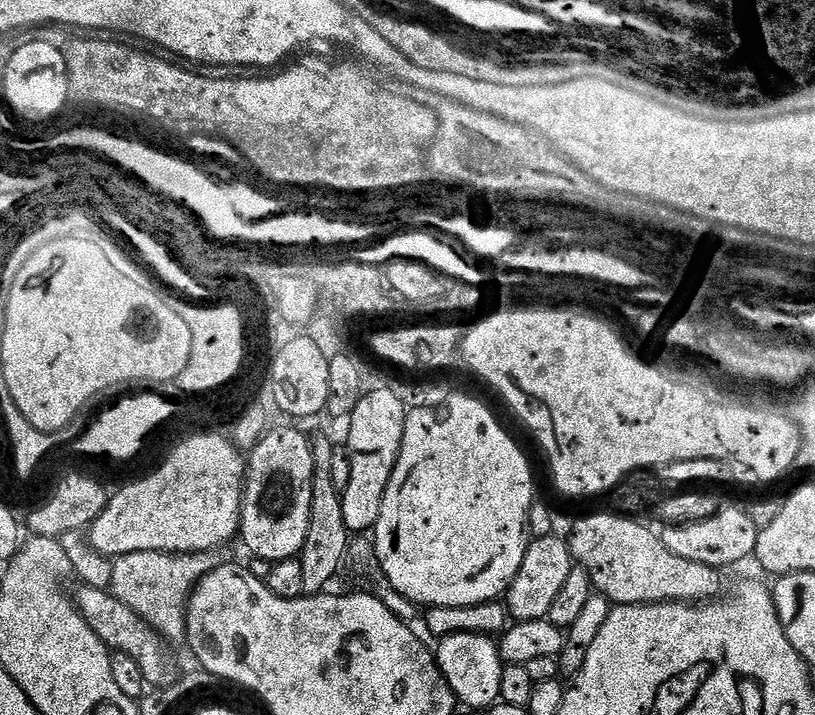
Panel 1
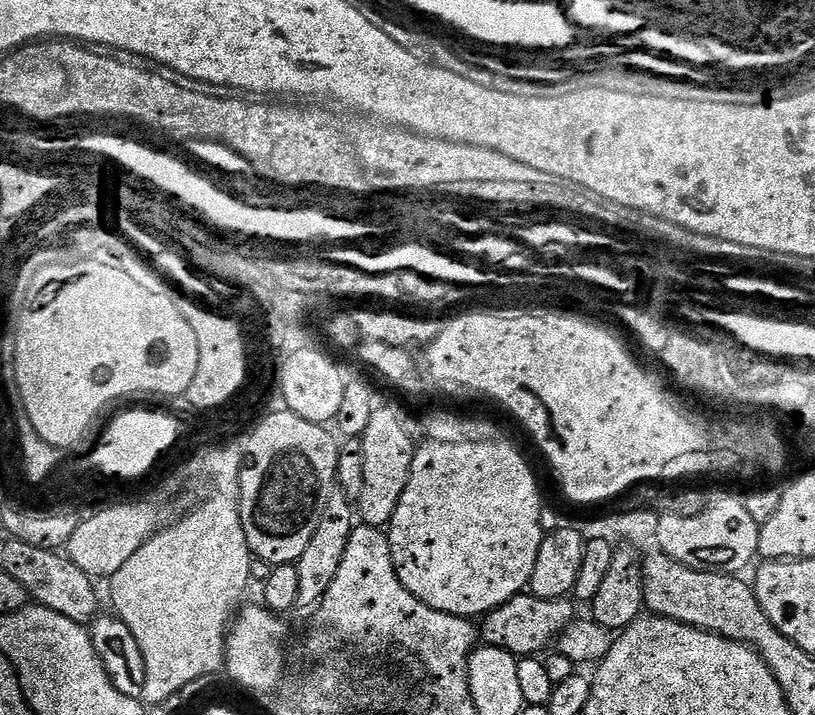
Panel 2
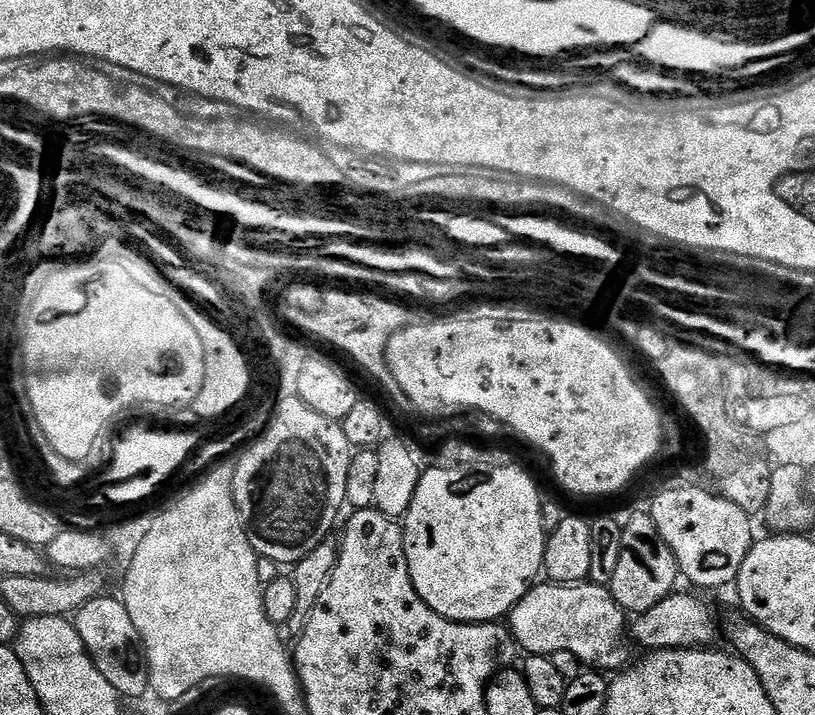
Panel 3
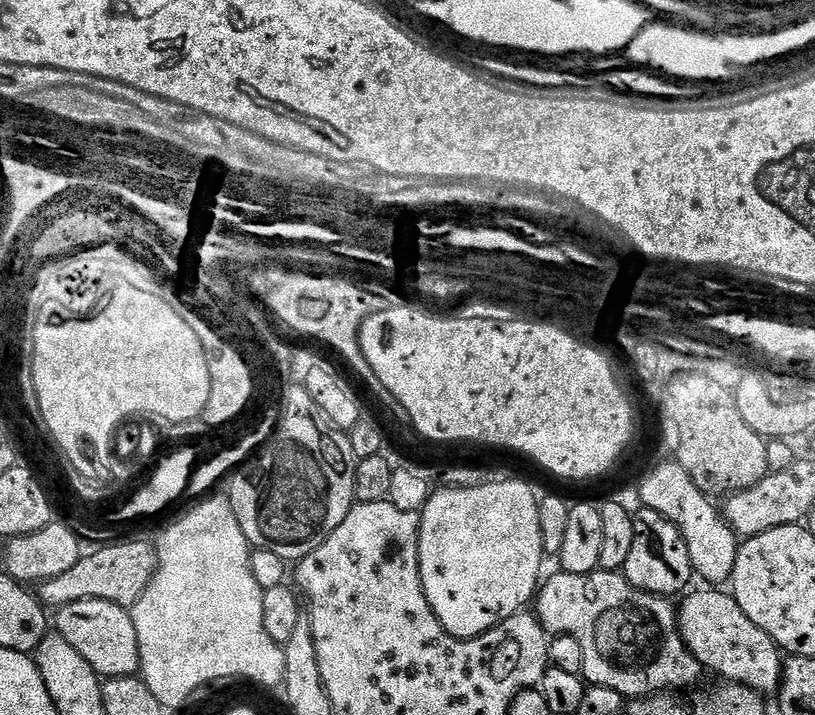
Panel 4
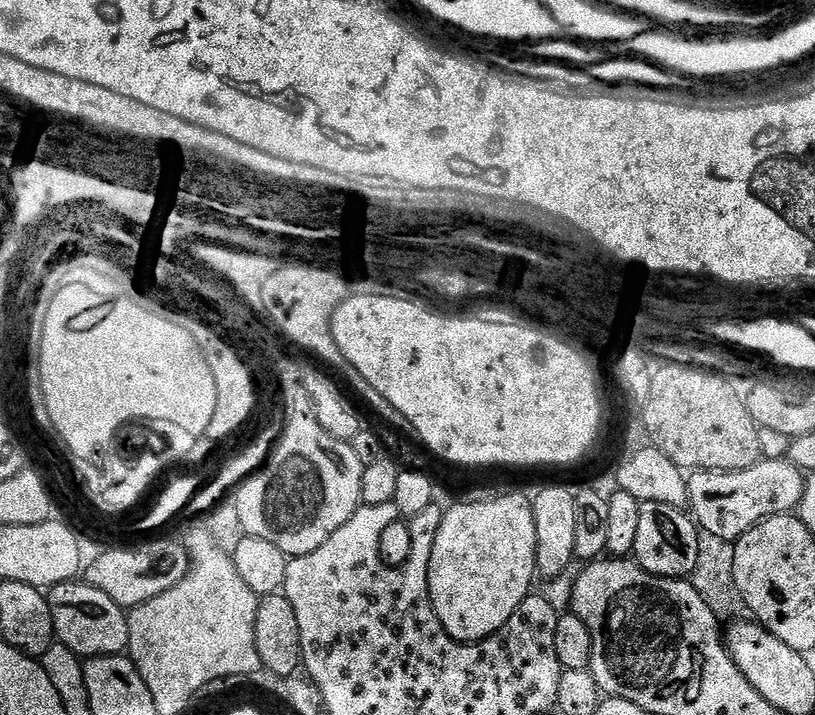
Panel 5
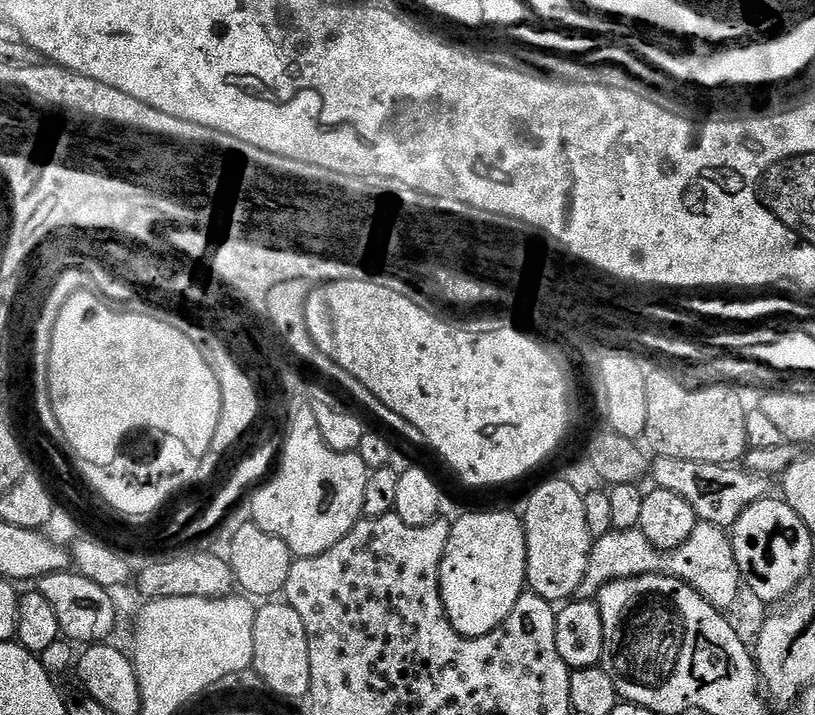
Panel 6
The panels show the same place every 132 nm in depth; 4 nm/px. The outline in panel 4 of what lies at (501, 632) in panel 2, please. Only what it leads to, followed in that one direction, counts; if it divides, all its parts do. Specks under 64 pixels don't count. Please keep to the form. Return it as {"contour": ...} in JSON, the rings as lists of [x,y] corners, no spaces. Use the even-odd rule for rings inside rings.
{"contour":[[[556,570],[547,580],[548,577],[539,585],[534,597],[536,617],[552,636],[578,638],[584,651],[583,679],[589,685],[618,690],[625,698],[647,698],[676,690],[672,688],[692,688],[699,682],[702,667],[680,637],[678,608],[669,597],[655,596],[630,586],[620,572],[597,570],[590,574],[570,574]]]}

